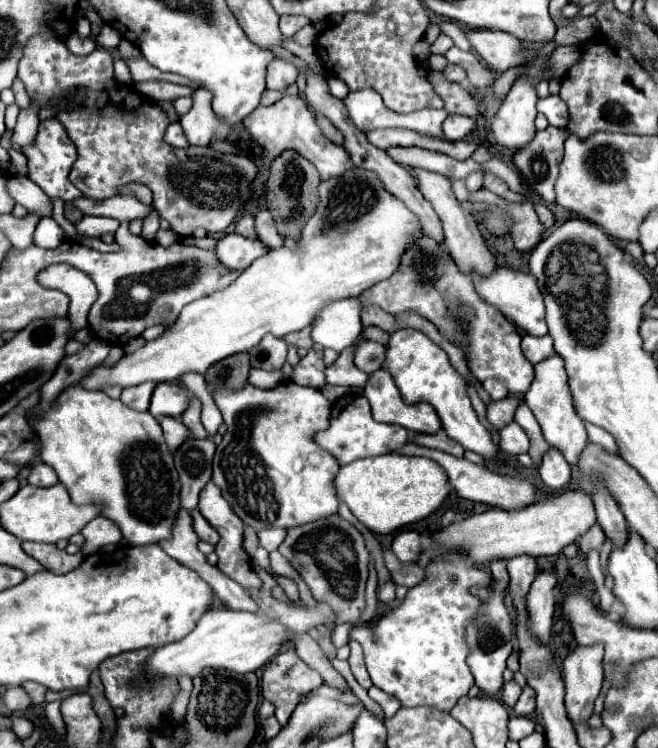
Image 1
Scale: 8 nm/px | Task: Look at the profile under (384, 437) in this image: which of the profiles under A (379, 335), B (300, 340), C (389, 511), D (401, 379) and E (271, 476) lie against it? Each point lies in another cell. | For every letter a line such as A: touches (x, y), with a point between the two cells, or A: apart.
A: apart
B: apart
C: touches (369, 456)
D: apart
E: touches (322, 447)

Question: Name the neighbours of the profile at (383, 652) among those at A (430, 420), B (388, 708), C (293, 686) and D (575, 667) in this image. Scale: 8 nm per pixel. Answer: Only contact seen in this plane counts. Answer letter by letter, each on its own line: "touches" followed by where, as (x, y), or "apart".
A: apart
B: touches (389, 693)
C: apart
D: apart

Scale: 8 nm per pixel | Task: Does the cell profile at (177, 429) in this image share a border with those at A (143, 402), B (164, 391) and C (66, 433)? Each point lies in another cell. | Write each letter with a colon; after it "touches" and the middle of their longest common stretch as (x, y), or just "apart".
A: apart
B: touches (170, 416)
C: touches (164, 437)

